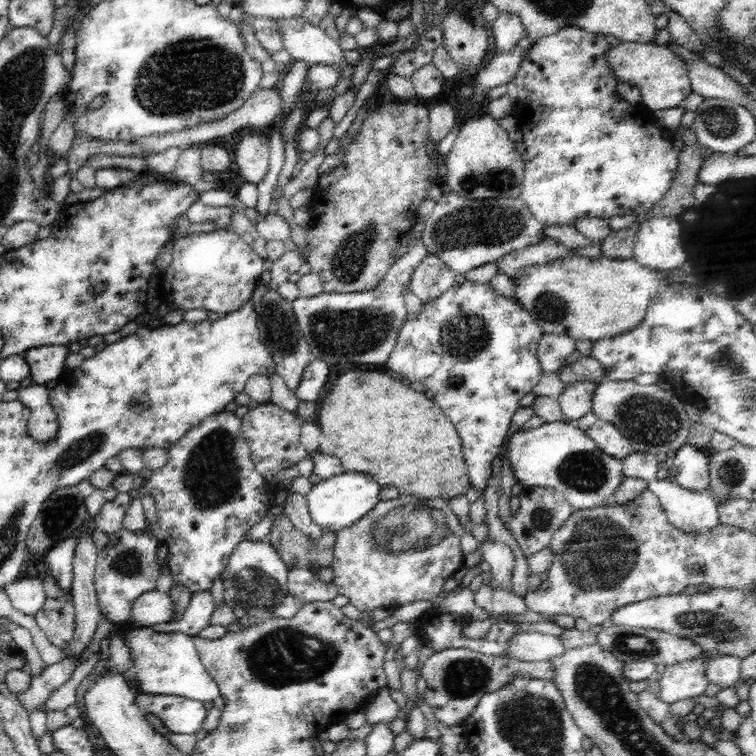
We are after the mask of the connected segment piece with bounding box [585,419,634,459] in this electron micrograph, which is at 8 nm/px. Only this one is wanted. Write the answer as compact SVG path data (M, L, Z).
M598 419L585 431L596 446L610 456L624 459L634 451L628 438L611 422Z

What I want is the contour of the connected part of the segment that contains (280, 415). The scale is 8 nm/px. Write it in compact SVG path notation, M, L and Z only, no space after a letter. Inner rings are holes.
M260 403L253 410L242 410L242 430L251 450L251 459L255 469L266 479L268 484L276 484L272 480L284 468L290 468L306 458L307 450L300 442L300 430L306 420L298 413L292 413L272 403Z

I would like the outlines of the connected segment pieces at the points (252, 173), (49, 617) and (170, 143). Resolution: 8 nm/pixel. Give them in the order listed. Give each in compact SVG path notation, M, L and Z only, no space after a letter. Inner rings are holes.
M240 134L233 162L247 182L258 184L267 174L270 160L268 142L260 134Z
M46 572L41 578L45 589L45 604L34 616L38 627L46 635L46 638L64 651L68 648L68 642L74 638L76 630L76 614L73 606L73 597L65 595L53 577Z
M280 82L270 90L258 90L252 94L249 100L243 106L240 106L238 110L228 114L225 118L221 120L216 120L213 122L204 122L203 124L198 124L190 130L184 130L181 132L167 133L164 135L153 135L150 137L143 137L142 139L137 139L133 141L133 144L137 144L144 149L153 150L153 152L160 153L168 148L175 148L178 146L183 146L184 148L192 147L199 144L207 144L207 142L213 141L217 138L228 136L235 132L238 134L242 128L248 126L255 127L268 127L273 126L276 123L276 117L280 113Z

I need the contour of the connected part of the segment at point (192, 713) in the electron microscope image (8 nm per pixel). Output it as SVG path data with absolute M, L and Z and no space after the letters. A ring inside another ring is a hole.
M140 695L139 701L146 702L146 712L162 720L162 724L176 734L194 734L201 729L206 718L204 703L182 696Z

